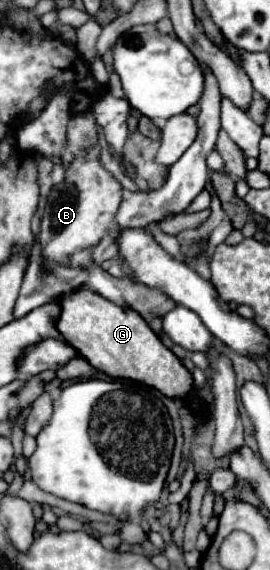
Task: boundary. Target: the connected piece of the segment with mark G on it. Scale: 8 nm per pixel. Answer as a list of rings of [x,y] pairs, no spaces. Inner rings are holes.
[[[77,289],[69,295],[59,297],[61,317],[57,329],[67,343],[71,343],[81,357],[85,357],[95,369],[107,373],[113,379],[131,379],[147,387],[161,391],[165,397],[185,399],[195,391],[193,377],[169,351],[161,339],[153,333],[145,319],[133,309],[123,309],[113,301],[85,289]]]

